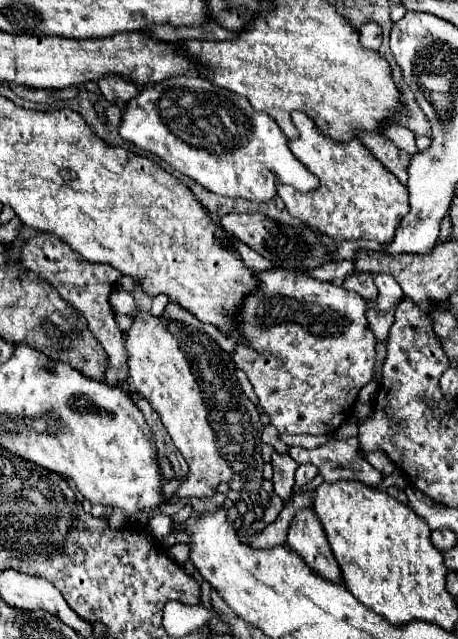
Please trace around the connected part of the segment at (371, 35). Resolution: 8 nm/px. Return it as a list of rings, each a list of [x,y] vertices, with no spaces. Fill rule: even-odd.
[[[366,23],[366,25],[362,25],[362,27],[358,29],[358,33],[360,33],[360,43],[362,43],[362,47],[378,51],[380,41],[382,41],[382,29],[380,29],[380,25],[376,25],[376,23]]]

